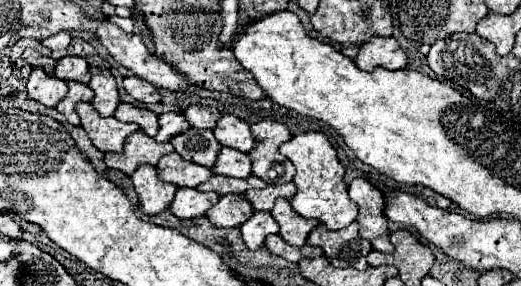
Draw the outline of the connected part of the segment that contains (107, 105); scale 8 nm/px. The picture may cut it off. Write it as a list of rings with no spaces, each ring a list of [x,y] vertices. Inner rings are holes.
[[[89,68],[91,82],[89,88],[95,92],[93,106],[101,116],[113,116],[117,104],[119,104],[119,92],[115,86],[115,78],[107,68]]]

